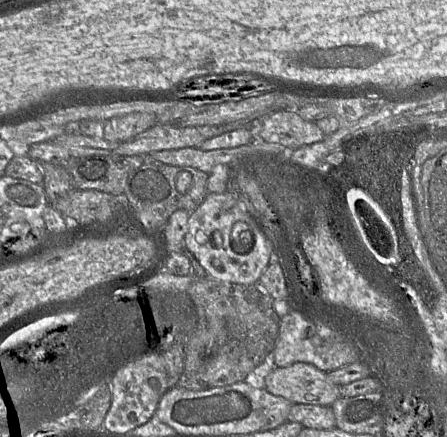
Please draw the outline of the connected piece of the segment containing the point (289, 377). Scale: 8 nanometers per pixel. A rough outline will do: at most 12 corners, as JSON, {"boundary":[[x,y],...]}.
{"boundary":[[309,363],[276,367],[265,389],[293,404],[332,406],[339,386]]}

